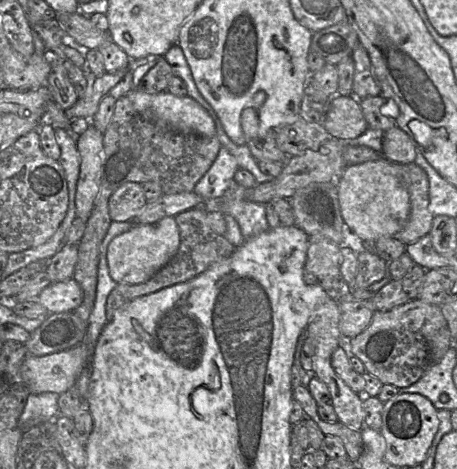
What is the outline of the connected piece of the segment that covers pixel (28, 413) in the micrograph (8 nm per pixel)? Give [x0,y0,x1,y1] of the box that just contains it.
[17,392,59,432]

